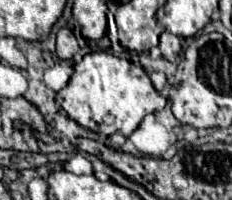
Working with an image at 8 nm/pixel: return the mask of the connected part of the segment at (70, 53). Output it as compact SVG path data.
M61 28L59 34L57 34L57 54L59 54L59 58L71 60L77 50L79 50L79 44L77 44L73 32L69 28Z

